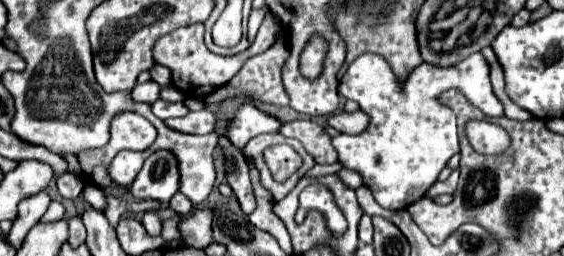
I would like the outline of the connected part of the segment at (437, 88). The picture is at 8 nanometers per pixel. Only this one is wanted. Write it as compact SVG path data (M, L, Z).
M366 53L360 55L340 79L340 95L356 101L360 109L370 115L370 127L360 135L342 133L334 137L334 149L346 169L362 175L364 185L384 209L406 209L422 199L450 157L460 151L456 113L438 101L440 93L449 89L462 91L486 117L504 115L504 107L492 91L490 67L482 53L474 53L448 69L422 63L404 83L396 79L386 59Z

